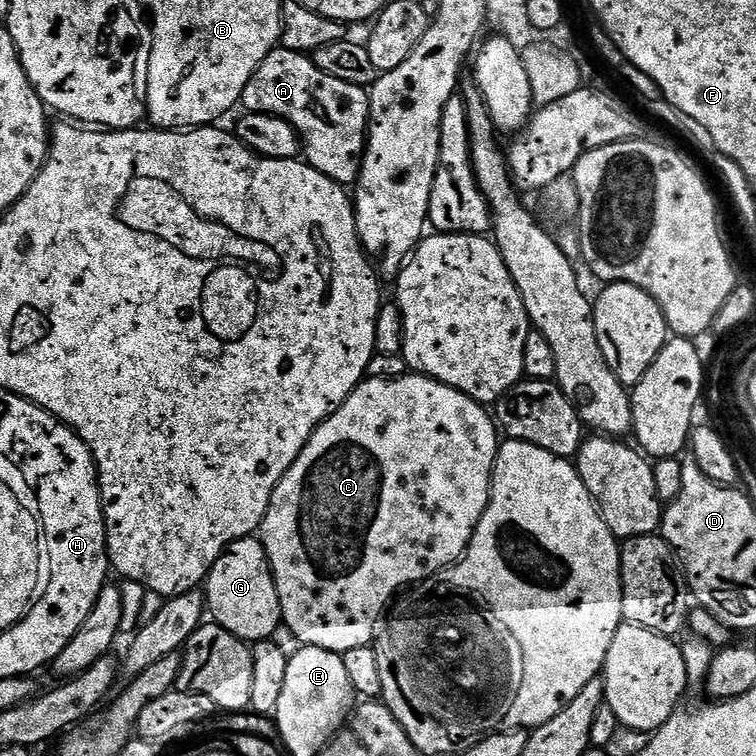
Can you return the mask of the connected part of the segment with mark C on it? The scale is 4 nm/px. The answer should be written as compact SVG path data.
M409 374L397 380L361 380L344 405L316 427L302 454L298 454L290 470L286 470L270 498L270 506L258 529L258 538L264 544L278 590L283 627L288 627L300 639L299 643L309 648L343 654L358 646L371 645L377 625L376 613L381 611L380 604L384 603L389 593L396 596L409 586L418 585L451 564L457 564L464 557L464 551L468 549L468 543L472 541L474 530L492 497L492 471L496 469L498 451L496 432L498 436L498 425L485 405L471 400L457 388L431 380L428 376Z

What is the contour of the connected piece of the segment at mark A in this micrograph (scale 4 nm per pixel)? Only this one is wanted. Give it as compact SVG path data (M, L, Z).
M278 46L246 82L240 104L248 112L264 112L290 122L300 135L302 156L311 168L335 184L355 185L368 140L369 93L365 89L330 78L305 53Z

